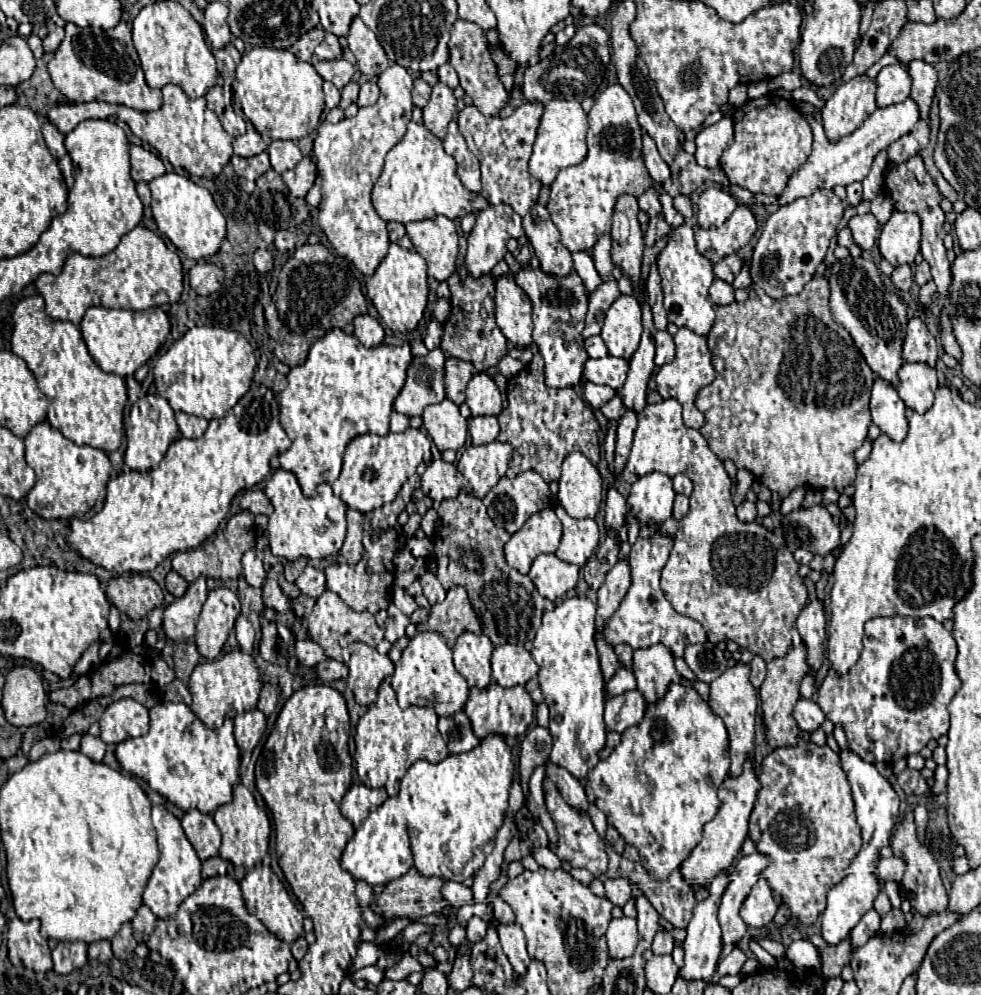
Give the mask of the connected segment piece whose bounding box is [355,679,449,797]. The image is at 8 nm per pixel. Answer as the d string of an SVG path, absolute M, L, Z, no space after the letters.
M385 679L379 685L377 701L369 707L369 711L359 719L357 731L355 731L355 771L359 777L359 783L367 787L385 787L387 793L393 797L397 795L399 781L407 773L407 769L417 761L425 759L431 763L443 761L449 751L439 735L437 729L437 713L433 707L407 707L401 709L397 705L395 691Z

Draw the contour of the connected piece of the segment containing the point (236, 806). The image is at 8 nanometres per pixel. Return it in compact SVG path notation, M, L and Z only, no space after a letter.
M235 783L233 787L233 801L227 805L221 805L213 813L215 825L221 831L223 843L219 847L219 857L225 861L231 861L233 865L241 865L245 869L253 869L265 855L269 847L269 835L271 835L271 823L263 809L257 807L251 791L243 787L241 783Z

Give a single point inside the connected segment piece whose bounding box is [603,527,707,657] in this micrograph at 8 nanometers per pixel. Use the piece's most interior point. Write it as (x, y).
(645, 617)

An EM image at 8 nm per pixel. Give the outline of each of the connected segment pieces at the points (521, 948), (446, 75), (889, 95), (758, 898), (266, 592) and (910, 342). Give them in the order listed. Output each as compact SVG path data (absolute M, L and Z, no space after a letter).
M513 923L513 925L499 925L497 933L499 933L499 939L501 939L503 951L509 957L509 963L513 965L515 973L525 975L531 959L529 959L527 949L525 949L525 935L523 935L521 927L517 923Z
M445 63L445 65L441 65L441 67L437 69L437 77L439 77L441 83L445 83L445 85L451 87L451 89L455 89L455 87L459 85L459 77L457 77L455 69L453 69L449 63Z
M889 65L879 71L875 77L877 85L877 107L889 107L895 103L903 103L911 91L911 77L903 65Z
M759 879L751 893L747 895L747 899L743 901L743 907L739 911L739 915L743 917L743 921L749 927L763 927L767 923L771 923L773 915L777 913L777 901L773 899L773 893L767 885L765 879Z
M273 570L267 573L265 583L263 583L263 603L265 607L275 609L277 613L287 613L289 611L289 599L283 595L278 583L278 575Z
M911 317L907 335L903 341L903 359L909 363L927 363L935 367L937 361L937 339L929 333L923 319Z

